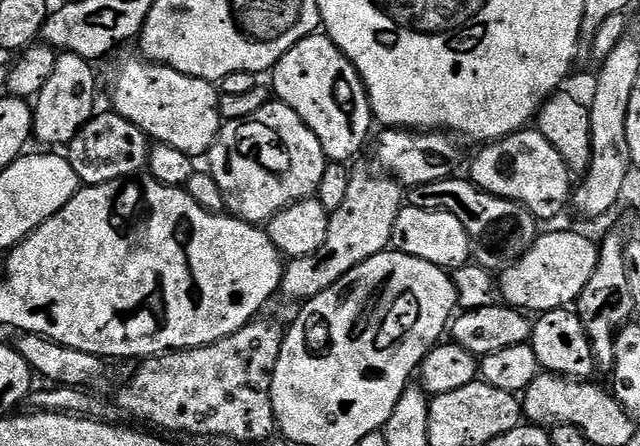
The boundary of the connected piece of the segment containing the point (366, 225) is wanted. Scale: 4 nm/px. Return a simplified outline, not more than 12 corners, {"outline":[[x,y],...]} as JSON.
{"outline":[[352,171],[325,243],[284,267],[308,300],[390,249],[403,187]]}

